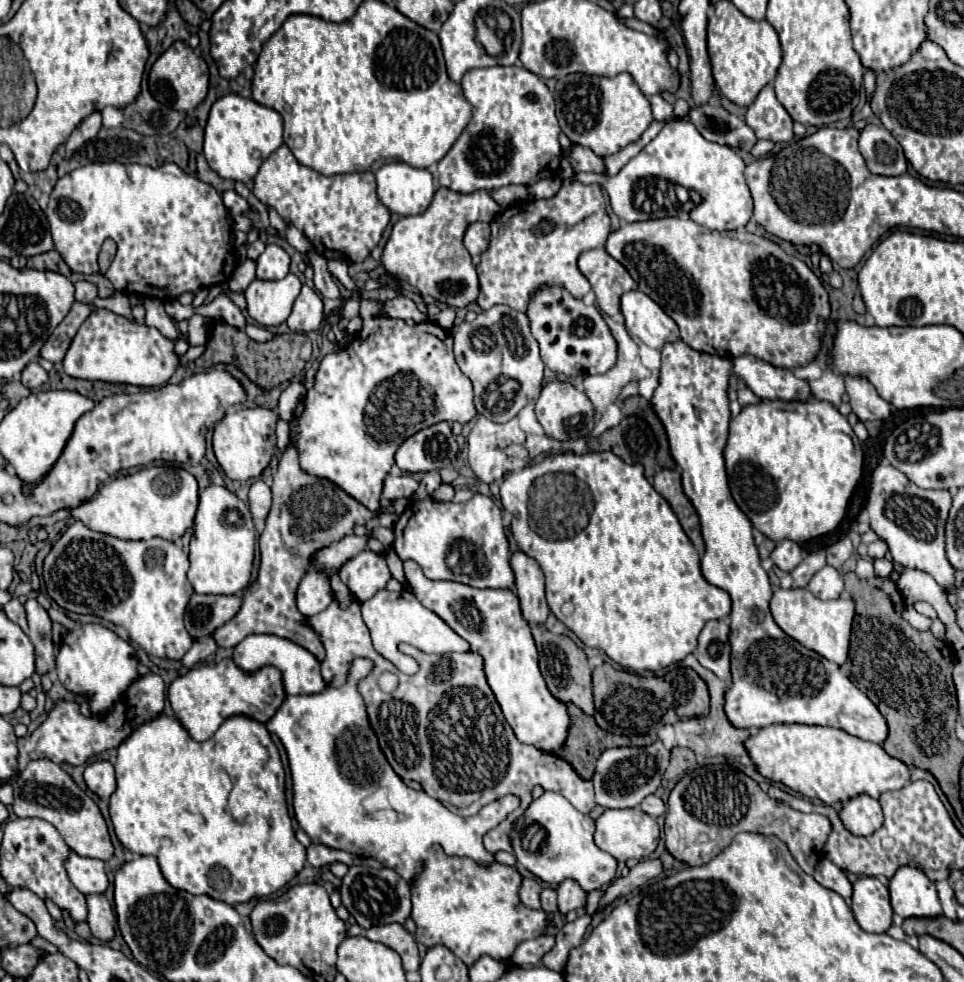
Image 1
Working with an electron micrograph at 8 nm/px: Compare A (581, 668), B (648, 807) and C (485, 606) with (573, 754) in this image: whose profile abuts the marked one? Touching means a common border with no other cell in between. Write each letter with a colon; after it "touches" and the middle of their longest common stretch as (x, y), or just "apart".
A: touches (580, 708)
B: apart
C: touches (568, 730)

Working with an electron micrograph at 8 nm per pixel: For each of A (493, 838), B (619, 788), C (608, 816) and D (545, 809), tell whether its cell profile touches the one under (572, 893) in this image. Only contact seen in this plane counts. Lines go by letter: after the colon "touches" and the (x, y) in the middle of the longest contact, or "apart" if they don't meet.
A: apart
B: apart
C: apart
D: touches (576, 881)

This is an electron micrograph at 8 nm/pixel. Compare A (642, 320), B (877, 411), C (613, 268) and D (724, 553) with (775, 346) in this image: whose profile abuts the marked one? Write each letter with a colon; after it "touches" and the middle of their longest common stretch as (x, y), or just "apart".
A: touches (662, 309)
B: apart
C: touches (623, 266)
D: touches (701, 351)

